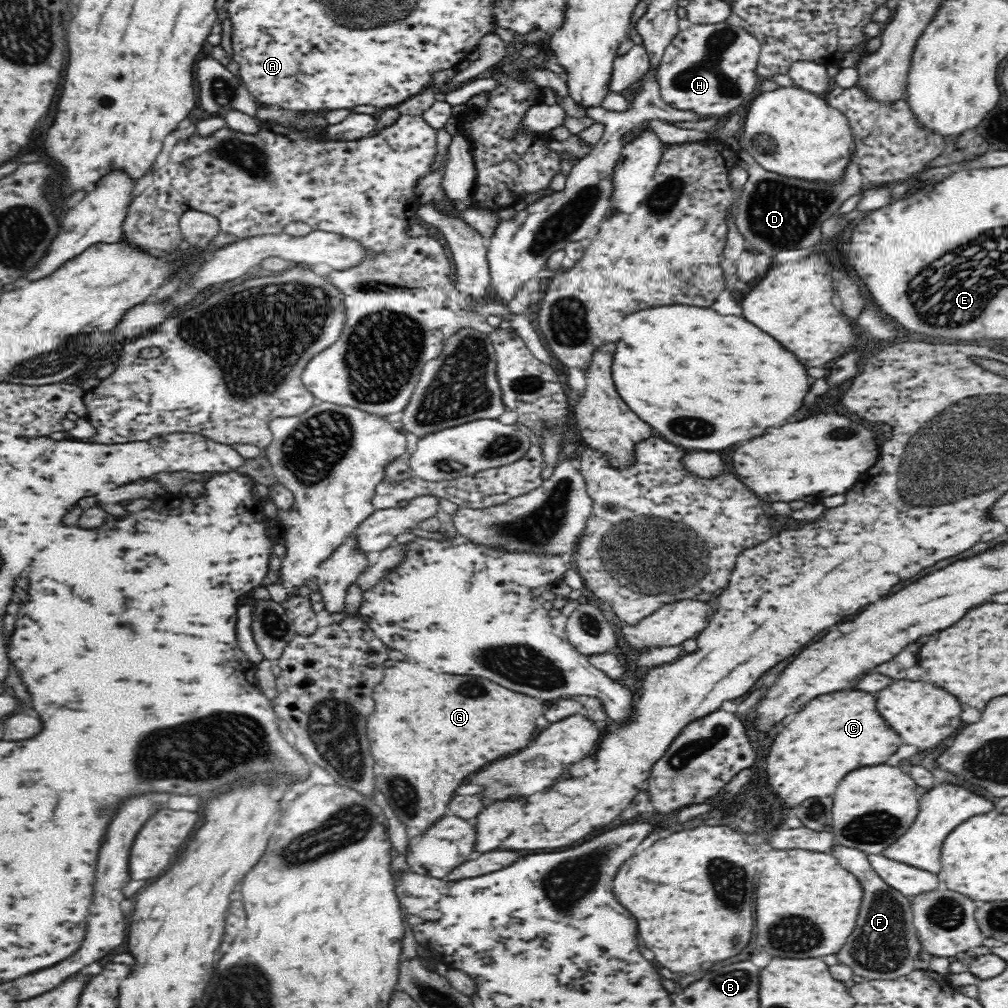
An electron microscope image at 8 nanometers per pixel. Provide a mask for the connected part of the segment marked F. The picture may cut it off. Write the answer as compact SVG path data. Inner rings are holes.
M836 846L834 856L840 860L842 868L854 873L862 887L862 902L856 918L852 936L846 940L842 950L836 954L837 962L852 968L853 974L864 980L890 980L916 969L914 958L922 948L913 923L911 898L888 886L872 869L867 854L860 850Z

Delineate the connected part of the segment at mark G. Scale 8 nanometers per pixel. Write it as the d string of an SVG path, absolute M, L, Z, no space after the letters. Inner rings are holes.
M395 661L390 668L385 667L382 682L374 687L373 700L376 710L368 715L366 732L368 740L372 740L370 750L376 762L376 786L406 828L417 828L421 834L446 816L448 802L454 797L452 794L470 774L478 772L488 762L530 744L536 734L536 718L544 710L542 702L536 698L516 694L490 680L478 676L436 674L422 664L400 661Z

